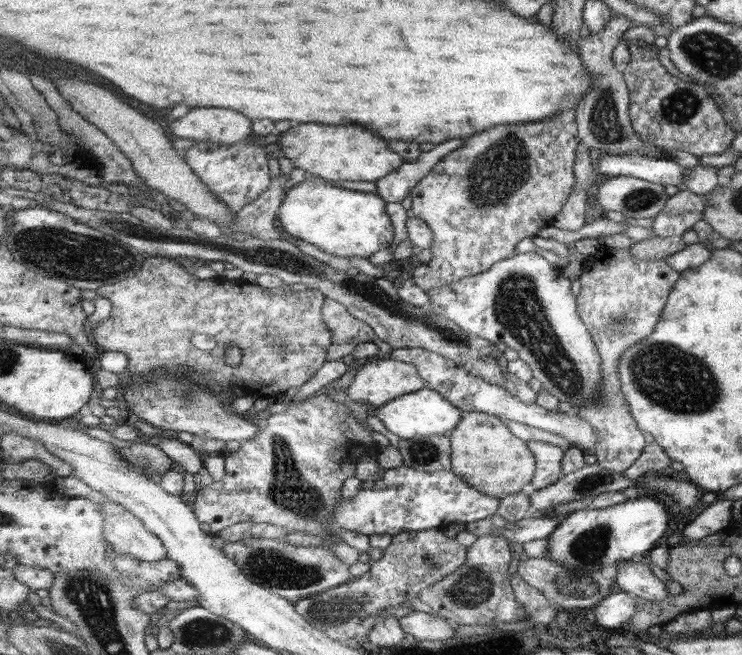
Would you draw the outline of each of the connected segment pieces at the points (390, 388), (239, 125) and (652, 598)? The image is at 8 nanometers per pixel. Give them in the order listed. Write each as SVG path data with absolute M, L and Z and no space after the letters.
M390 357L374 358L363 365L357 372L357 377L348 386L348 398L358 403L368 403L370 406L379 407L401 398L406 394L423 390L426 382L419 375L417 367L407 362L400 362Z
M193 108L187 116L171 121L167 130L171 135L197 143L235 144L254 134L253 121L227 108Z
M624 560L616 568L615 582L619 586L618 590L649 602L661 602L670 596L667 584L653 574L648 564L643 565L637 560Z

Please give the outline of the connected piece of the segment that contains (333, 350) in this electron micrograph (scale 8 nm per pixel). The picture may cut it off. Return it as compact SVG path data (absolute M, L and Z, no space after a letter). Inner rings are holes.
M327 298L322 313L334 339L328 354L329 361L352 354L359 344L375 340L374 328L364 320L353 316L341 302Z

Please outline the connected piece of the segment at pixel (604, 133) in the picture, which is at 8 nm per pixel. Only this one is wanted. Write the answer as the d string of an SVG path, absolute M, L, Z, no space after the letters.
M623 15L611 16L611 21L605 30L590 33L578 42L580 57L584 65L592 72L594 87L586 92L586 95L576 106L576 118L579 127L581 141L585 141L591 148L598 148L601 154L610 155L643 155L643 148L656 146L654 142L643 140L632 125L631 91L626 78L621 72L617 72L613 63L613 50L621 42L621 36L632 27L631 20Z

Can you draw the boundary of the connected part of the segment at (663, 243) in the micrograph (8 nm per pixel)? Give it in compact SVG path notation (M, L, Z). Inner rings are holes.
M653 236L653 238L635 243L630 248L631 255L637 261L655 261L667 259L669 256L677 254L677 252L682 252L687 248L687 244L680 237L663 239L659 236Z

